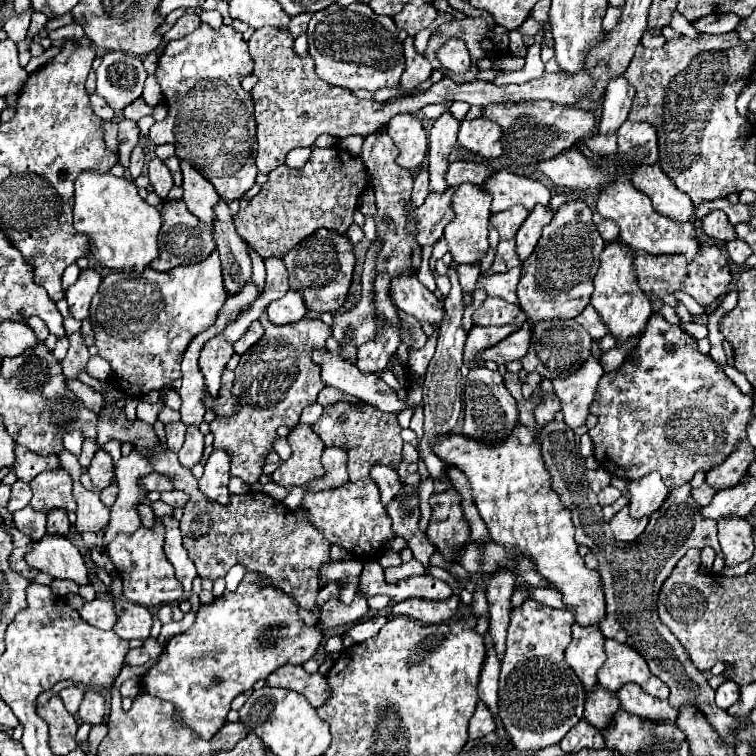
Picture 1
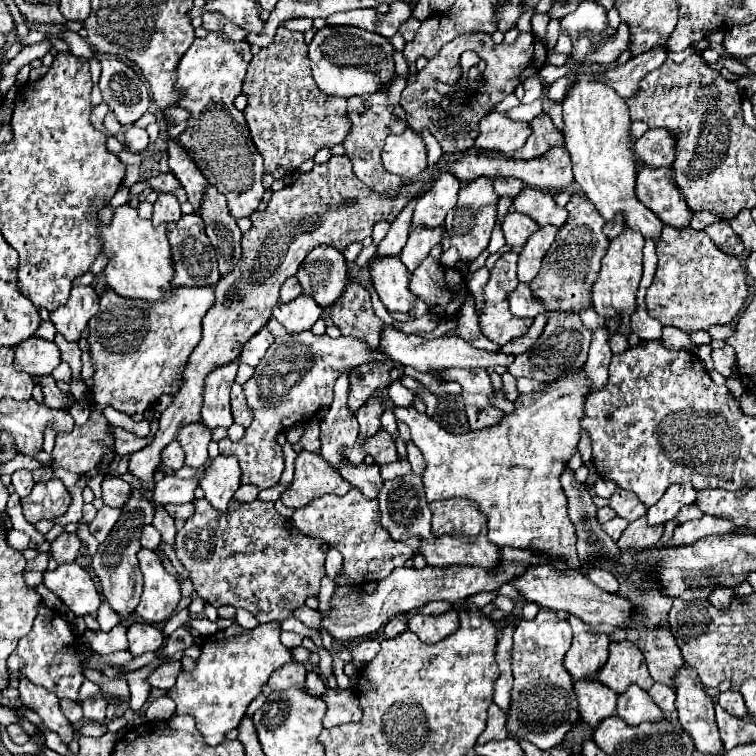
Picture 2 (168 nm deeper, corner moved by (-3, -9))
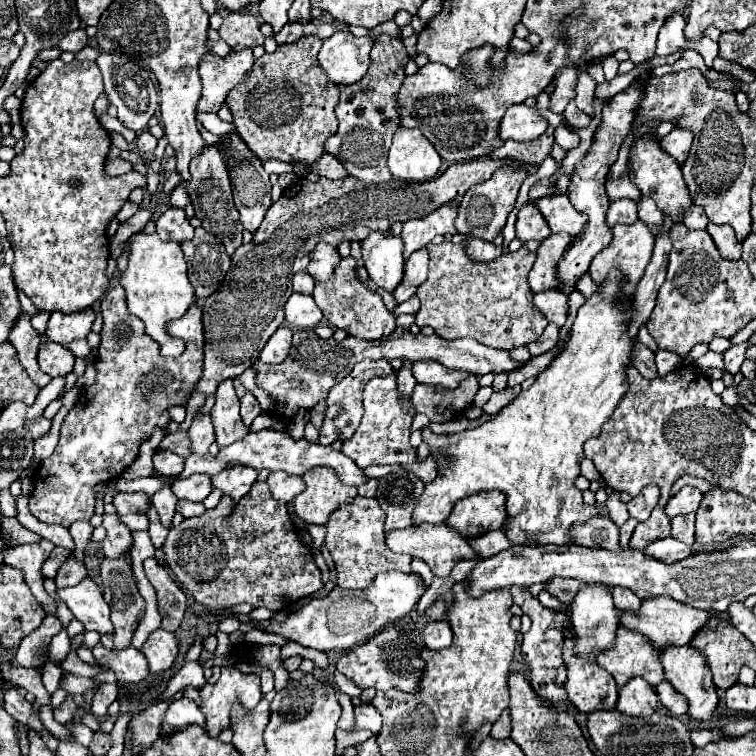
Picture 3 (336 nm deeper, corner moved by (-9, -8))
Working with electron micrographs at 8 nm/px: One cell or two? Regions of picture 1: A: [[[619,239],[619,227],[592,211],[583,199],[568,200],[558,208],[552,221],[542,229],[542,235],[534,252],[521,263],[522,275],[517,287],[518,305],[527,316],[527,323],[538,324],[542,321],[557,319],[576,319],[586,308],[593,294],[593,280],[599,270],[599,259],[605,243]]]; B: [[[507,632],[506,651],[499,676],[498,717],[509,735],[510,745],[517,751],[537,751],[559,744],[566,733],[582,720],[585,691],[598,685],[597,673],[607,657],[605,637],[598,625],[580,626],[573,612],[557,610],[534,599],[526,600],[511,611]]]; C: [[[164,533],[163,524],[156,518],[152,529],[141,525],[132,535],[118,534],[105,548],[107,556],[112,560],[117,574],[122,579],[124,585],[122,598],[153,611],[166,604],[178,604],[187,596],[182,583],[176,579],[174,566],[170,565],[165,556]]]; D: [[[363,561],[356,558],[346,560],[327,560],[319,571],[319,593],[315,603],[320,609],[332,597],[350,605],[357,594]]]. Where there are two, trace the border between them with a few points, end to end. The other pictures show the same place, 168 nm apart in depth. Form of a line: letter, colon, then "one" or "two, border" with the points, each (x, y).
A: two, border (594, 212), (592, 214), (592, 221), (605, 242)
B: two, border (575, 621), (570, 627), (571, 639), (565, 647), (564, 658), (585, 690)
C: one
D: two, border (319, 589), (332, 581), (341, 589), (339, 597)

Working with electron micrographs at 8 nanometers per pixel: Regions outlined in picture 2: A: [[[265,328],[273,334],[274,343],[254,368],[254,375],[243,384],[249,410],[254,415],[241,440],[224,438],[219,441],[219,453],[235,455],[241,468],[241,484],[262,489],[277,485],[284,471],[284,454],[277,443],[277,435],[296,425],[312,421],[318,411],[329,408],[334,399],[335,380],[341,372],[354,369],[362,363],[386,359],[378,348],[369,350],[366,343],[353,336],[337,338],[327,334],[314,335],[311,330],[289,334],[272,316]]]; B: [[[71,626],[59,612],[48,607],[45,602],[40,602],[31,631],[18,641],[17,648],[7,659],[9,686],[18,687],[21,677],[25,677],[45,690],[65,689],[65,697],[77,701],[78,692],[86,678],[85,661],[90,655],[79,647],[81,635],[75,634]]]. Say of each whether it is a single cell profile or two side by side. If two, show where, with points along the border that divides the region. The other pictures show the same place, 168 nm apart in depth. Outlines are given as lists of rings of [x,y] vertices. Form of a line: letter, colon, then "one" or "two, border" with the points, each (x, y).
A: one
B: one

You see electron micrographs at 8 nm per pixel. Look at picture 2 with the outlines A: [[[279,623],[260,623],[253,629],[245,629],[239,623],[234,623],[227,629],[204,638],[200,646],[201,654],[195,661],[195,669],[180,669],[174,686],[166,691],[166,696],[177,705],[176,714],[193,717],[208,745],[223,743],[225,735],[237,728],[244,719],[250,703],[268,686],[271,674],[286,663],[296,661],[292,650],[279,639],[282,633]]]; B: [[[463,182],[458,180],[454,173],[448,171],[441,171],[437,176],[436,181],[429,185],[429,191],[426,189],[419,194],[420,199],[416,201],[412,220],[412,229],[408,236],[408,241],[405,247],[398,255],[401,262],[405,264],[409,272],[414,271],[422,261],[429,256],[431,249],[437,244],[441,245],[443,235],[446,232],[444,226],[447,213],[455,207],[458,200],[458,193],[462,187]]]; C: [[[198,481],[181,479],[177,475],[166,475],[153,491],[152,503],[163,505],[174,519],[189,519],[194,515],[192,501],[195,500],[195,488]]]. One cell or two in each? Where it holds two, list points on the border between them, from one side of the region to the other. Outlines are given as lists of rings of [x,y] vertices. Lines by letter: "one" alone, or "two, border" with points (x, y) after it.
A: one
B: two, border (443, 224), (441, 223), (433, 227), (419, 224), (412, 228)
C: two, border (191, 503), (167, 503), (164, 506)

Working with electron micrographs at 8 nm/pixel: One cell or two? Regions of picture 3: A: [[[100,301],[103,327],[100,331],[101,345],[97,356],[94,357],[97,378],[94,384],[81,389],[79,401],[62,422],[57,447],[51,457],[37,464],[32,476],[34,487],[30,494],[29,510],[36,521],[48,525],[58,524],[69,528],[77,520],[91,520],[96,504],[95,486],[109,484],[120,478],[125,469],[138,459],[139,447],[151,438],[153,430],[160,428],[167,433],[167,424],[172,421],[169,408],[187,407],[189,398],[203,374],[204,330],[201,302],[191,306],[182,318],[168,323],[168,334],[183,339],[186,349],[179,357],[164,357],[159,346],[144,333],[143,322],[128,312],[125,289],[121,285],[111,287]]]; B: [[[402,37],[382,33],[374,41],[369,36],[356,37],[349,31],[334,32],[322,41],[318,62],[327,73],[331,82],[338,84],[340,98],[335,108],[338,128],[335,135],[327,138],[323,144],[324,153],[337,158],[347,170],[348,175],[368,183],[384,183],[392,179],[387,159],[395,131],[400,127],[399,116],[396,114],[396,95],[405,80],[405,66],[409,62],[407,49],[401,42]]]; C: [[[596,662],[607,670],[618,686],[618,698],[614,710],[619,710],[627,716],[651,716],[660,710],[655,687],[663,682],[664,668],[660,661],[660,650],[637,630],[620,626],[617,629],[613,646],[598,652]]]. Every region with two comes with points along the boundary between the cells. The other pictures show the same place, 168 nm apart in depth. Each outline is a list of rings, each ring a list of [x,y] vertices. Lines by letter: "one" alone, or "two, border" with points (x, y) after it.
A: one
B: two, border (374, 41), (370, 47), (369, 64), (366, 72), (353, 83), (340, 83), (338, 85)
C: two, border (618, 687), (635, 676), (643, 677), (654, 687)

